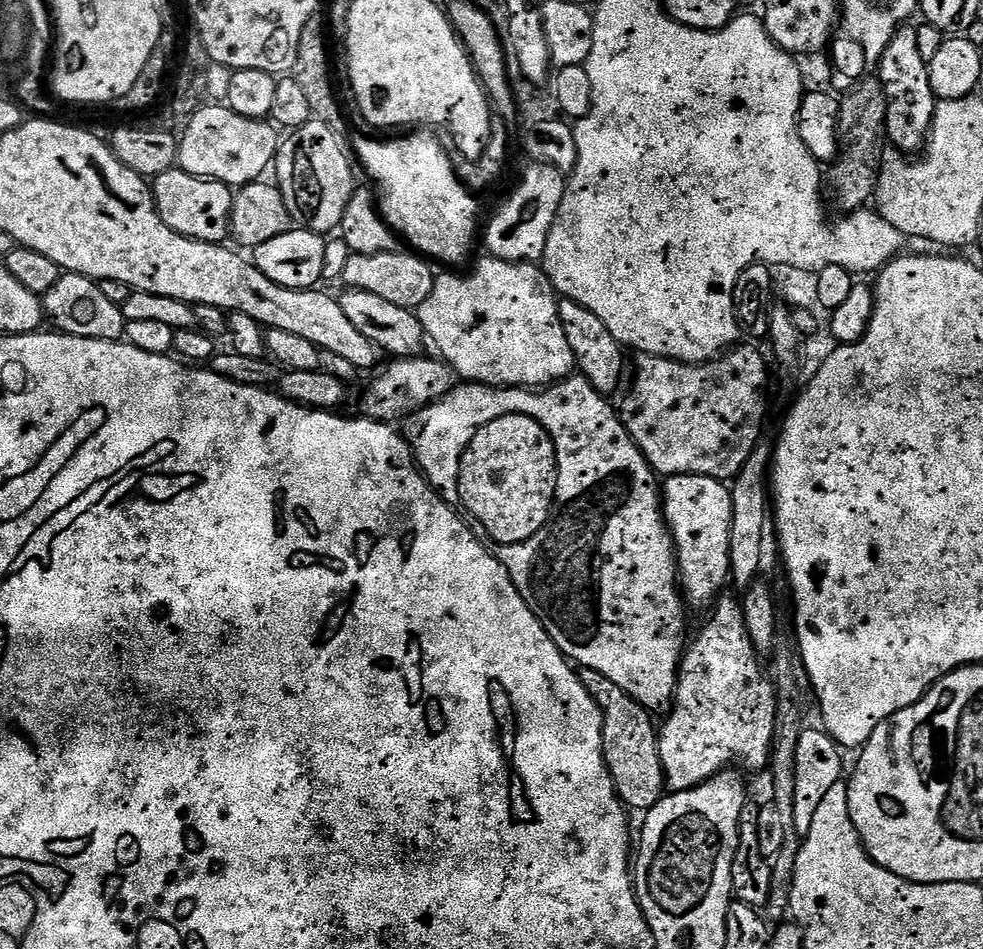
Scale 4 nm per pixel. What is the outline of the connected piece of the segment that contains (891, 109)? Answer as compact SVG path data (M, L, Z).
M907 24L896 32L894 38L887 44L886 50L883 51L878 65L878 78L886 94L887 141L897 151L905 154L921 151L927 143L938 101L930 86L928 63L918 51L917 27Z

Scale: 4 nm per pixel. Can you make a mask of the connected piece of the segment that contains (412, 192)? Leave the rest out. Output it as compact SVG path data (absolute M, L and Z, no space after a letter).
M353 135L351 141L355 159L360 159L372 175L371 183L378 189L380 215L389 228L403 239L405 236L417 253L433 261L462 263L471 254L472 243L478 240L476 215L480 208L476 205L477 197L456 177L443 146L432 136L375 140L372 136Z

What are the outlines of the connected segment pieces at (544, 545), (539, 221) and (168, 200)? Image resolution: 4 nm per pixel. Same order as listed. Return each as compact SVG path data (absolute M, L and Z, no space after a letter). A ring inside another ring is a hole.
M573 374L567 376L565 380L557 380L545 387L543 390L533 390L530 388L495 388L489 384L474 384L471 382L457 383L456 389L450 394L446 394L444 399L436 401L435 404L427 404L424 408L419 408L407 417L402 424L402 435L412 448L412 456L416 459L416 466L420 473L424 475L428 485L450 505L460 504L459 498L459 460L463 452L470 446L471 439L477 434L482 426L494 422L495 419L502 418L503 415L526 415L538 421L552 436L553 444L556 447L557 458L557 490L555 503L572 504L572 532L550 532L543 530L534 534L524 542L517 545L500 545L493 543L491 552L502 562L502 566L510 574L518 594L530 606L530 610L542 622L546 634L558 646L558 650L563 656L567 656L573 665L581 669L589 668L606 678L610 682L615 682L617 686L622 686L626 694L630 694L643 708L657 710L669 703L673 699L676 690L676 678L680 670L680 662L686 651L686 639L684 640L684 612L686 604L682 599L681 589L678 587L678 569L676 567L676 549L672 543L672 534L668 530L668 525L664 523L664 513L662 511L662 488L658 483L657 473L652 471L648 464L648 459L638 450L638 446L630 438L626 426L620 420L620 413L612 404L613 401L594 390L586 377Z
M532 162L532 165L524 172L520 185L512 192L512 197L497 210L488 224L488 233L483 233L482 240L488 243L488 248L497 260L515 260L517 262L540 262L544 259L546 250L546 238L552 229L552 223L556 221L556 215L560 209L560 203L564 197L566 187L565 173L559 172L554 166Z
M177 166L155 177L151 190L158 214L162 222L170 226L170 230L207 244L224 244L226 238L229 239L234 197L233 189L229 185L217 180L204 180Z

